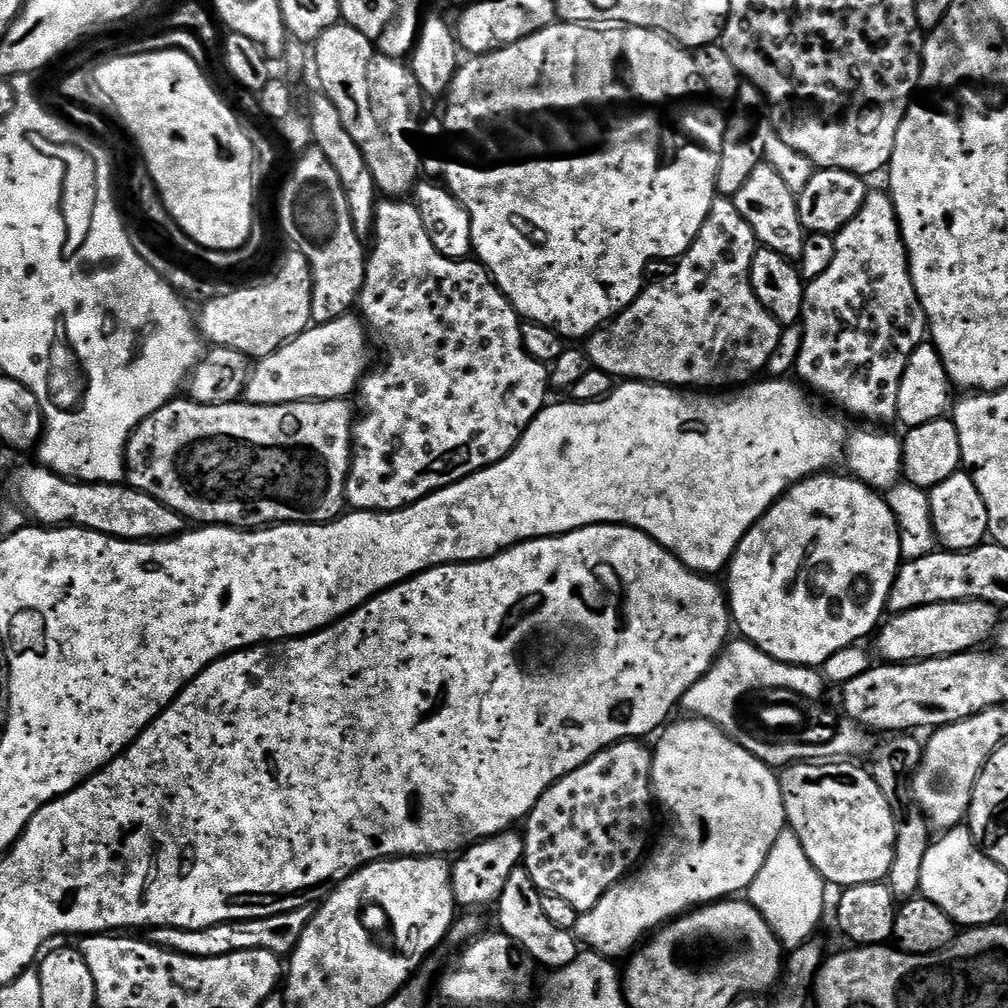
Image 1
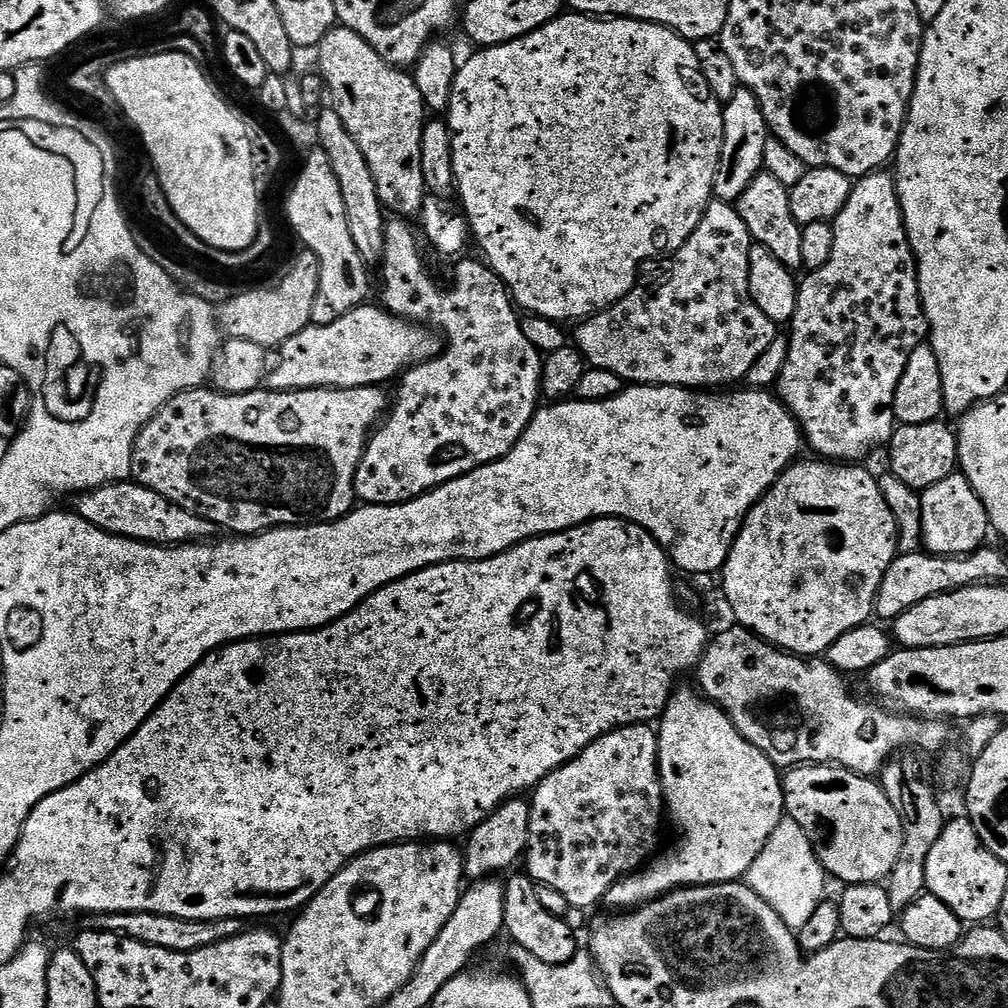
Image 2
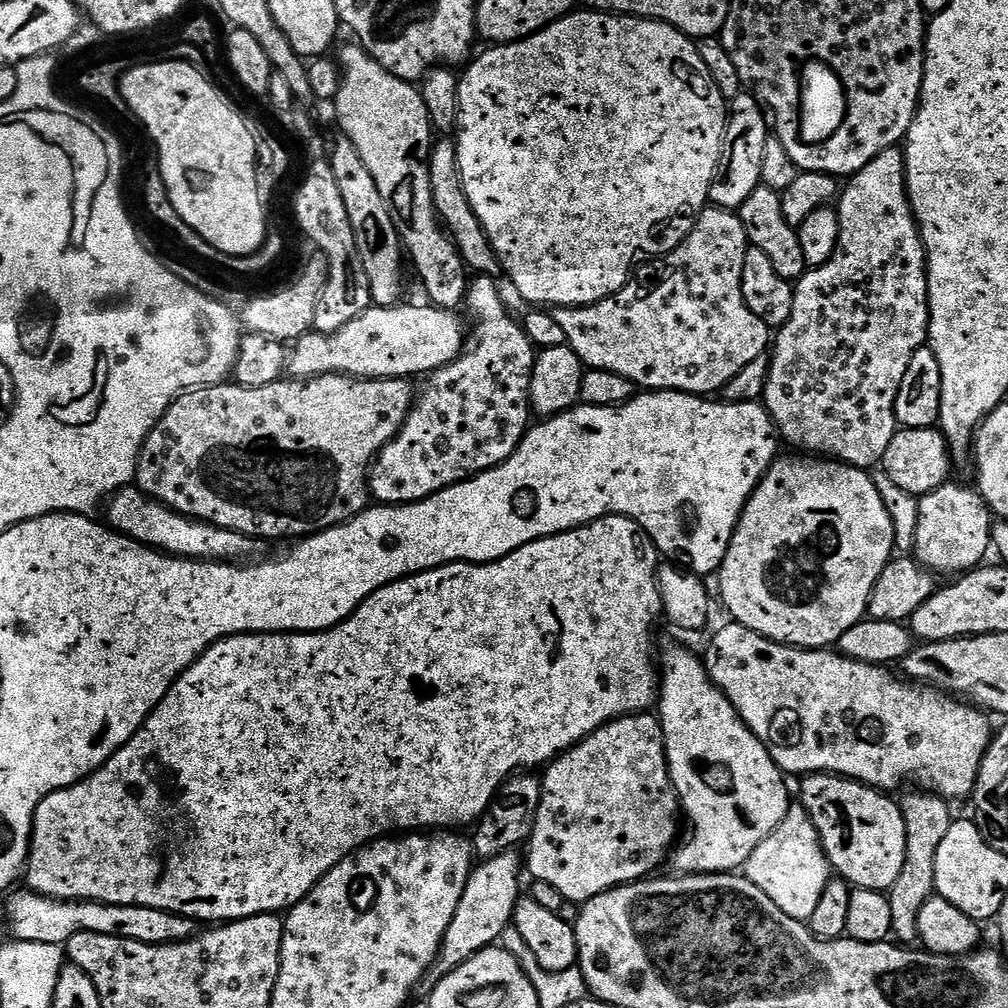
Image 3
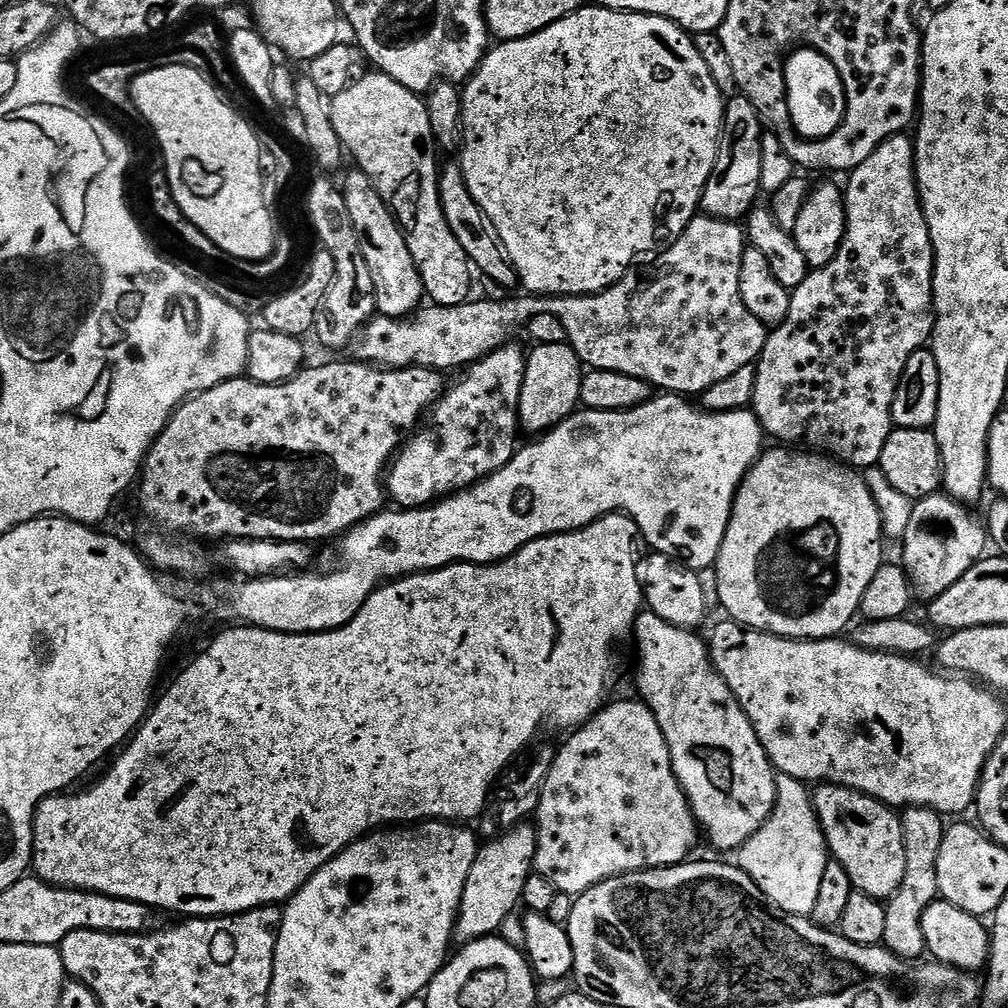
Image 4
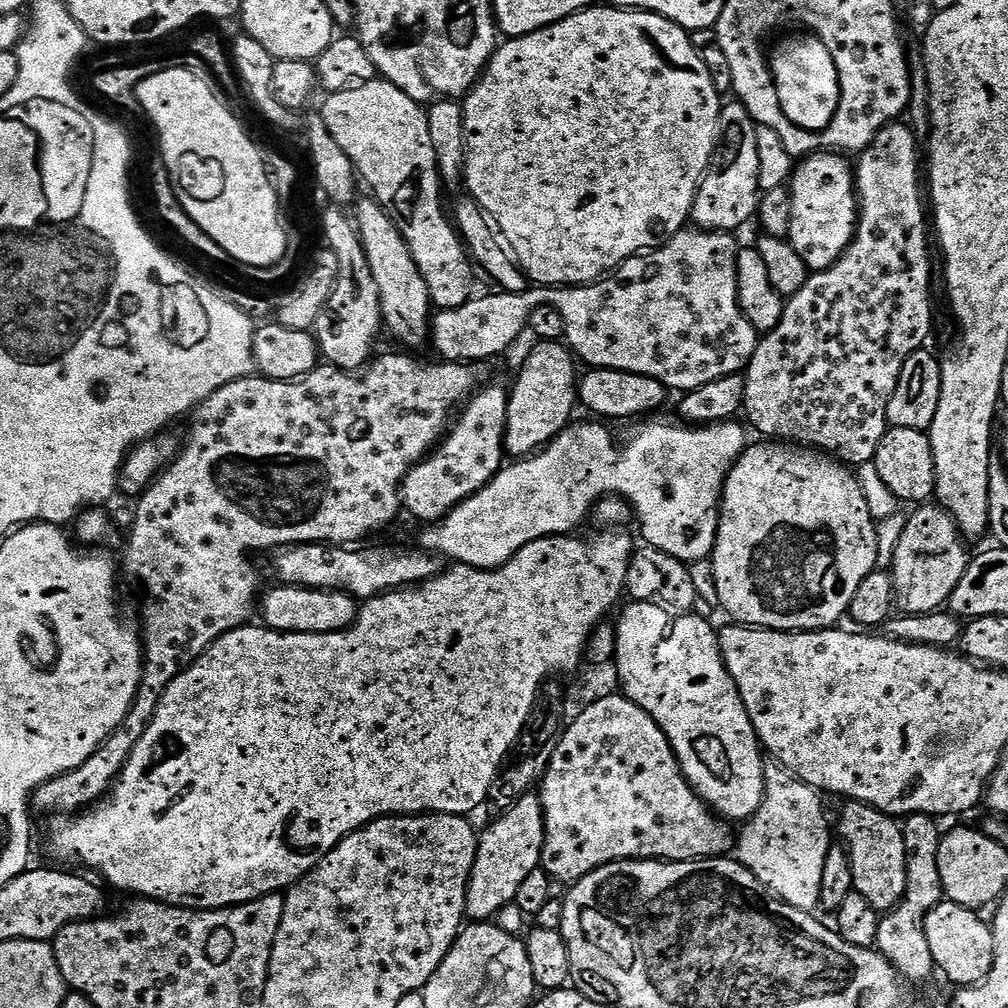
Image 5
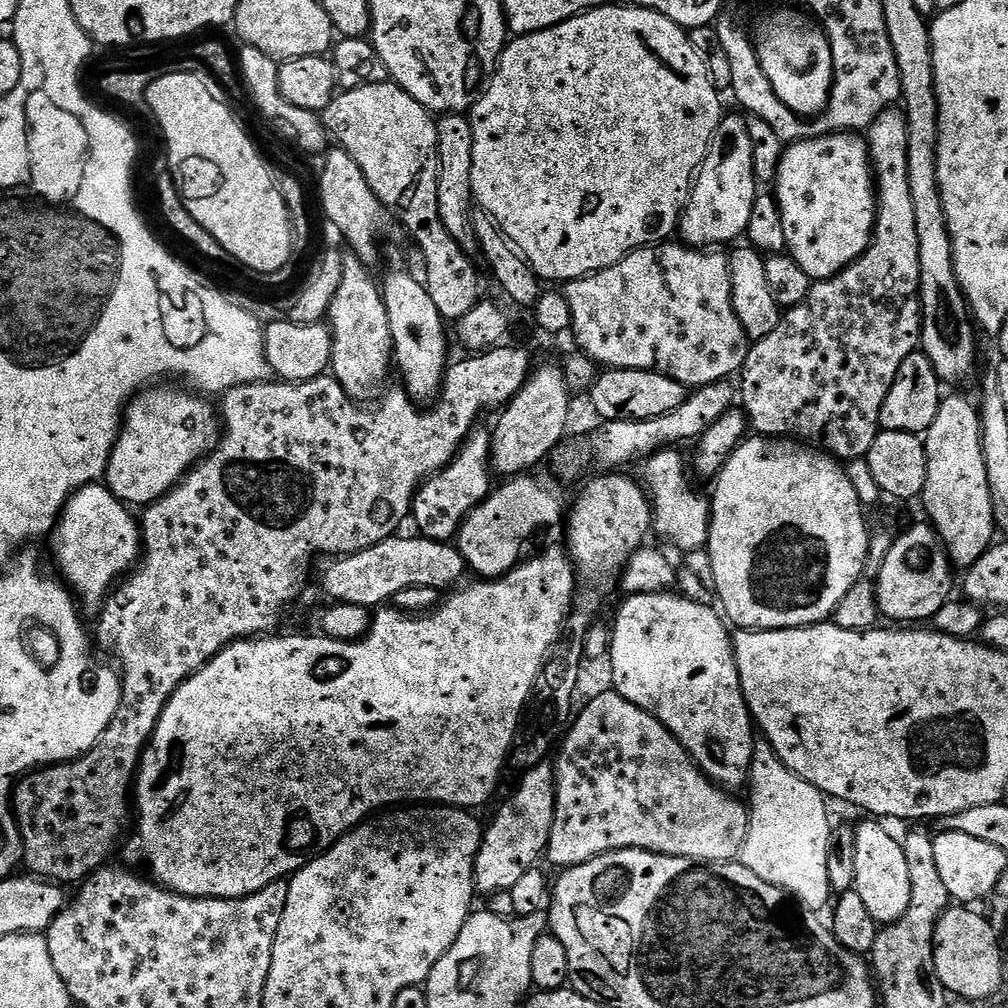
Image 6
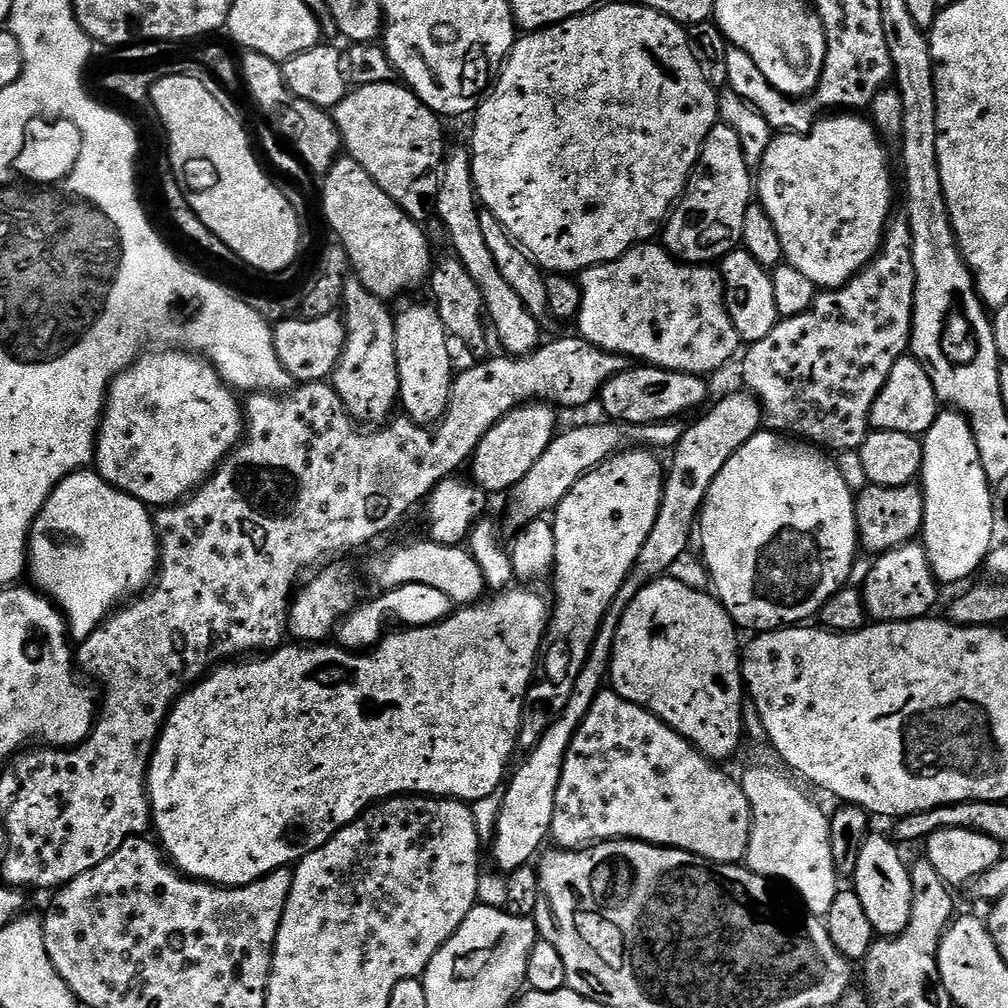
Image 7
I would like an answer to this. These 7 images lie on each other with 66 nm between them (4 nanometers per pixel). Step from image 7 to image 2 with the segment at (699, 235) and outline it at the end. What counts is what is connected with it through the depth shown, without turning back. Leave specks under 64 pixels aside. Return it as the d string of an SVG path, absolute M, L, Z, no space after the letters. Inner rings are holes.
M741 86L734 94L732 101L723 105L723 110L724 141L720 151L720 169L716 171L714 196L717 200L734 202L763 169L770 129L764 112L760 109L758 98L748 88Z

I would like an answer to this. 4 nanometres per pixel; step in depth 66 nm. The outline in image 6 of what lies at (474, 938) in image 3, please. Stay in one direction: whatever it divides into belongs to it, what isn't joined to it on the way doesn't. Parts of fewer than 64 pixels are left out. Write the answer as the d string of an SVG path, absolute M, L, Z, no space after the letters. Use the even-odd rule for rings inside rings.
M548 762L539 764L519 779L516 793L497 810L492 825L483 829L476 855L476 891L480 894L485 892L484 896L488 898L496 892L511 892L522 874L537 867L548 851L556 809L556 773L553 765Z

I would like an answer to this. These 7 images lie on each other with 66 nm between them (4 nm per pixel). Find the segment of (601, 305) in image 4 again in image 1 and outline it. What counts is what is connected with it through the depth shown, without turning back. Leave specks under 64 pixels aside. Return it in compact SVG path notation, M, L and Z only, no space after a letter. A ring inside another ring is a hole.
M716 199L710 206L710 214L706 218L706 222L702 222L702 230L698 230L698 238L694 238L694 242L684 251L684 255L673 267L677 268L665 280L660 280L657 284L649 283L645 286L638 294L638 298L634 298L634 302L630 302L630 306L626 306L626 310L622 310L613 320L609 320L597 332L587 337L586 351L591 367L602 370L613 378L619 378L624 382L667 384L681 390L687 388L692 390L732 390L737 386L744 386L755 381L767 369L770 354L774 354L774 350L778 350L778 342L782 331L782 325L772 317L770 310L766 310L766 306L762 306L762 302L758 302L758 298L754 294L754 286L750 282L750 266L754 262L757 247L758 241L754 230L750 230L750 222L746 222L746 218L742 218L742 214L738 214L735 199ZM349 314L334 322L312 324L302 334L286 342L274 354L259 357L252 373L248 375L248 385L243 399L250 404L276 406L282 402L306 402L307 400L343 400L351 397L359 389L361 380L369 371L368 340L370 332L359 315Z

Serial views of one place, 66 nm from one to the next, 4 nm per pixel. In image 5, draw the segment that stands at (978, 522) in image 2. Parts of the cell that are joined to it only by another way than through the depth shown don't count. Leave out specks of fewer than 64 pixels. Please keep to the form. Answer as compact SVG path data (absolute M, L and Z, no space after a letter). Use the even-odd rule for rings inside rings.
M920 506L913 511L916 513L901 530L892 552L890 575L896 591L896 608L910 616L941 611L954 594L954 586L962 582L962 574L966 574L970 559L956 519L945 508L928 507L932 506Z

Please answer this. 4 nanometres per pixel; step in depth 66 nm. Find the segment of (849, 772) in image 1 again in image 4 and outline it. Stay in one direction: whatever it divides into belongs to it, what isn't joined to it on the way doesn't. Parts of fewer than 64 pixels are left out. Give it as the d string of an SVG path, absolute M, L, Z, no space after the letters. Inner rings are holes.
M820 784L817 789L812 805L816 808L816 817L820 829L824 831L824 841L828 844L831 859L838 861L846 874L850 874L850 882L855 891L864 892L881 902L887 901L898 890L898 886L902 886L902 878L906 874L906 846L902 842L900 816L881 800L875 800L873 796L853 788L843 788L840 784Z

